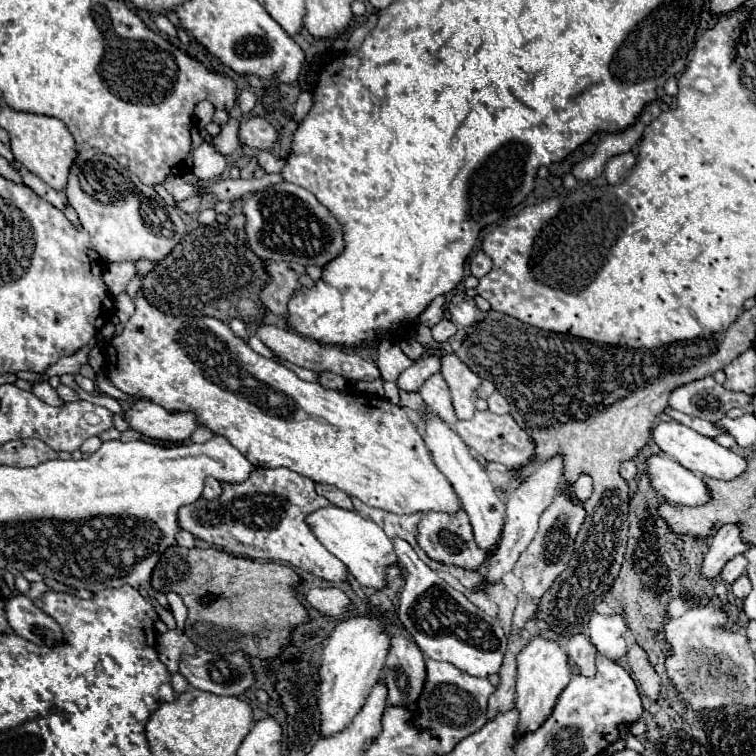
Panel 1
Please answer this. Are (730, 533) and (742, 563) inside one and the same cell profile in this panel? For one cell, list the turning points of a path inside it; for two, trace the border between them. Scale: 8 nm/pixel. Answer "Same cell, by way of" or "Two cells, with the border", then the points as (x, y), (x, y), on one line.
Two cells, with the border (719, 577), (720, 571), (722, 571), (724, 565), (730, 559), (733, 559), (736, 555), (744, 554)

